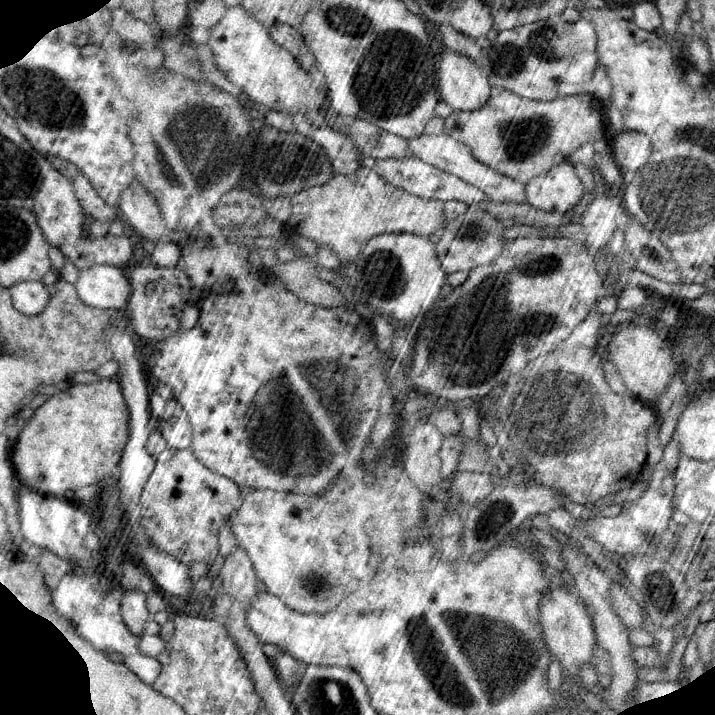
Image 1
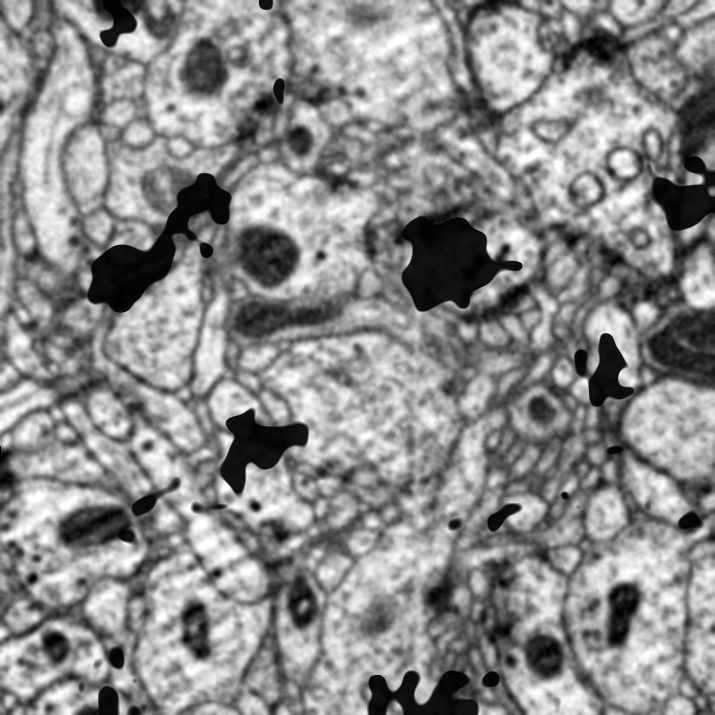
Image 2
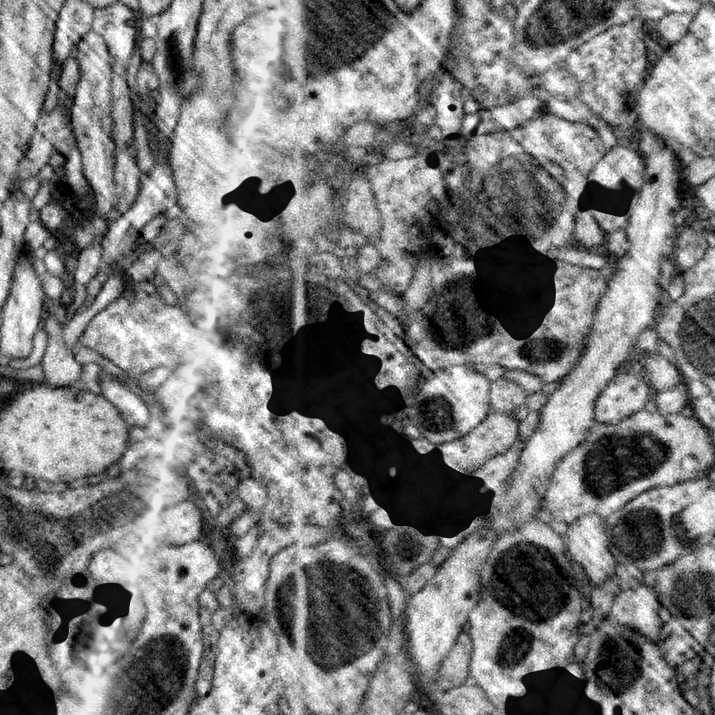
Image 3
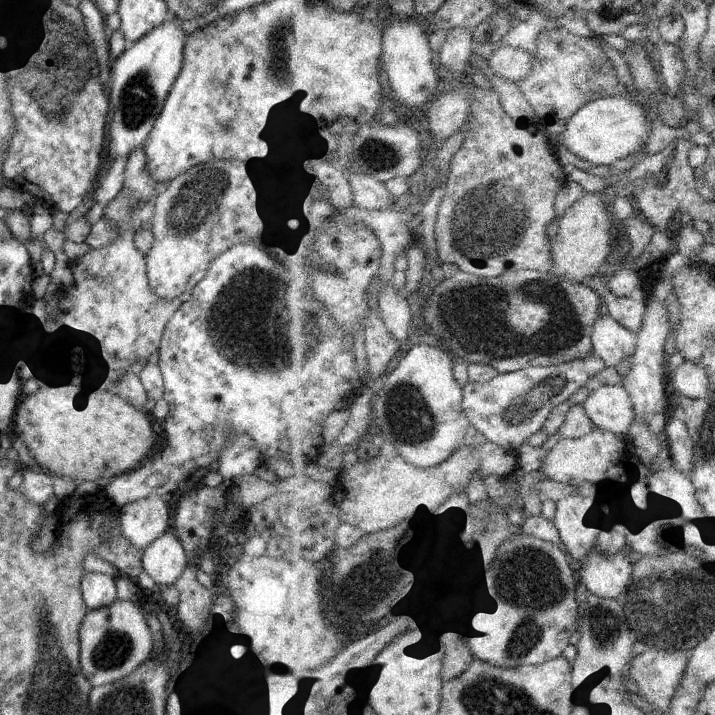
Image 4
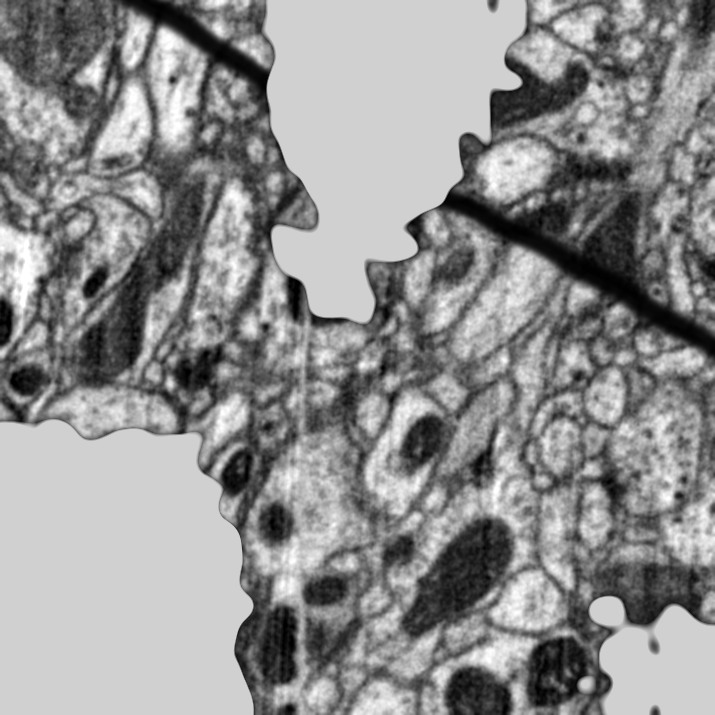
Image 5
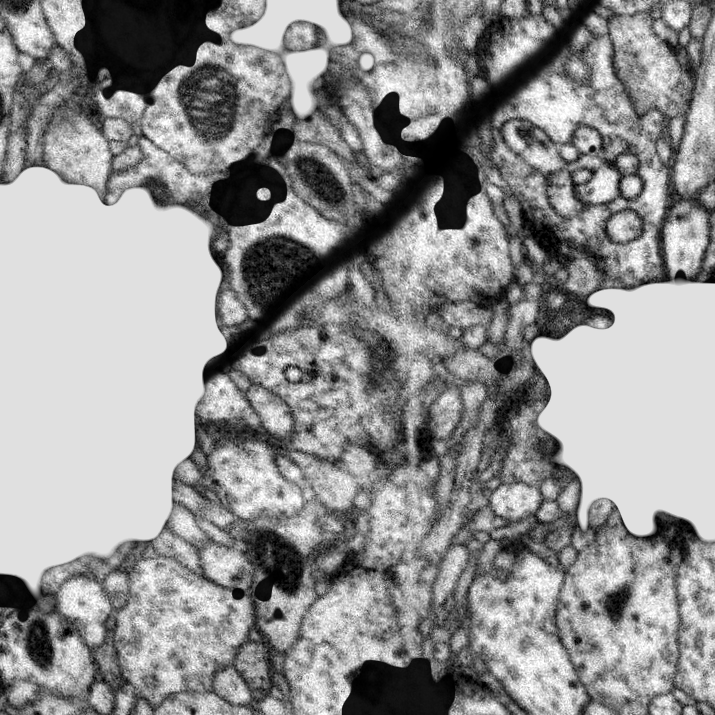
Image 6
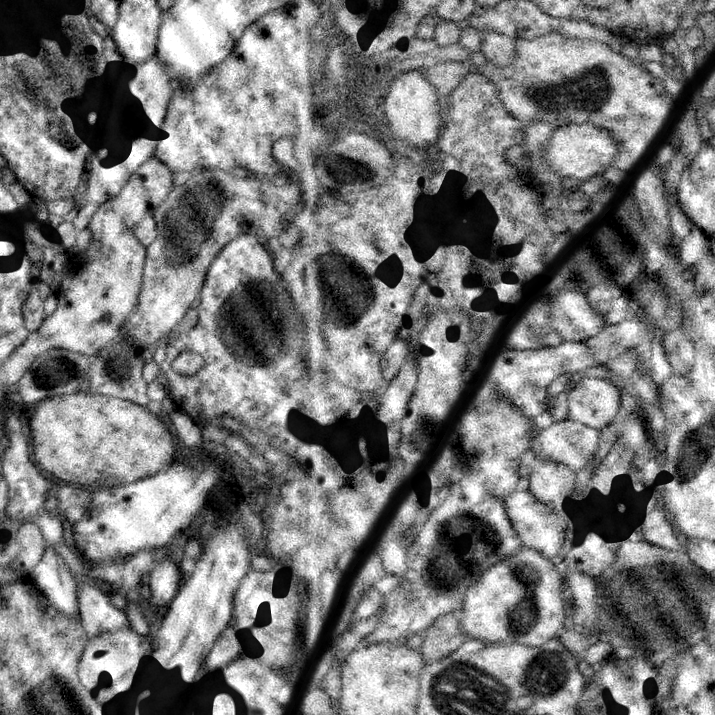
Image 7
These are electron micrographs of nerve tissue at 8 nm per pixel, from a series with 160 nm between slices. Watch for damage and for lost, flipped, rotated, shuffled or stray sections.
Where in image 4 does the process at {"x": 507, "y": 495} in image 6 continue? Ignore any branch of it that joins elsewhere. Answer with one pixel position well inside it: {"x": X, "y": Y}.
{"x": 164, "y": 559}

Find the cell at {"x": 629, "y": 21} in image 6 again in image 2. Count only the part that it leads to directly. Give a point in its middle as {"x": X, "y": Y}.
{"x": 652, "y": 61}

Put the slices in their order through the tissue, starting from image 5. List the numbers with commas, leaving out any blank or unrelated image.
5, 7, 4, 1, 3, 2, 6

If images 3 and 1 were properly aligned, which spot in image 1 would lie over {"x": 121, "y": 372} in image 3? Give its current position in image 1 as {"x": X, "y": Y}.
{"x": 150, "y": 469}

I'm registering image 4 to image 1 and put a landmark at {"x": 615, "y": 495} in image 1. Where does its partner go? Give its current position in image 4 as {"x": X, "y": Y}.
{"x": 514, "y": 110}

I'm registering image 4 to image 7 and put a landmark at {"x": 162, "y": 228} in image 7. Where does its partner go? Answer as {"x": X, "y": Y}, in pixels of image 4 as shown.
{"x": 154, "y": 223}

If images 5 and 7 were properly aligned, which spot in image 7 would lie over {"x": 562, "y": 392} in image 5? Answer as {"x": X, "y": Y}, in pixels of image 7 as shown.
{"x": 538, "y": 397}

